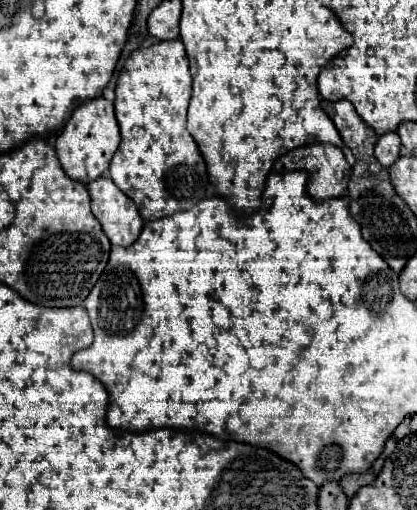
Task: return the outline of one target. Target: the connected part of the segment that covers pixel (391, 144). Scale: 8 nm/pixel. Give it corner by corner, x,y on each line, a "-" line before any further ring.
390,132
390,134
384,134
378,138
376,142
376,160
384,166
384,168
390,168
398,156
400,156
400,138
396,132

